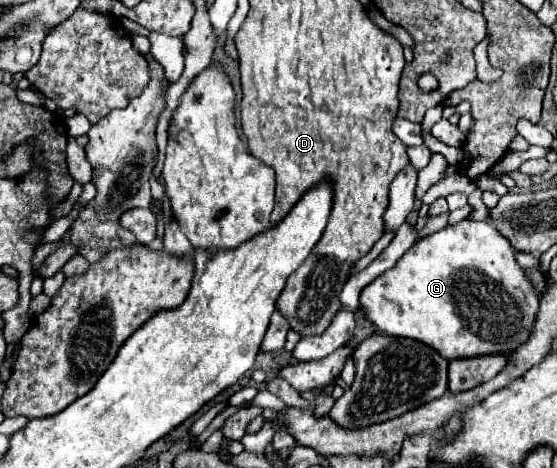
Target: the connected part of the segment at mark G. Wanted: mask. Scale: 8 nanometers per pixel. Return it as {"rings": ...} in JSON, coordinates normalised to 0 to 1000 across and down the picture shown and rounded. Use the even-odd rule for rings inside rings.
{"rings":[[[833,468],[750,511],[704,575],[679,588],[646,626],[657,682],[686,712],[758,729],[801,767],[858,763],[880,754],[919,754],[948,724],[948,707],[966,665],[966,626],[952,609],[941,575],[923,553],[923,528],[880,476]]]}

